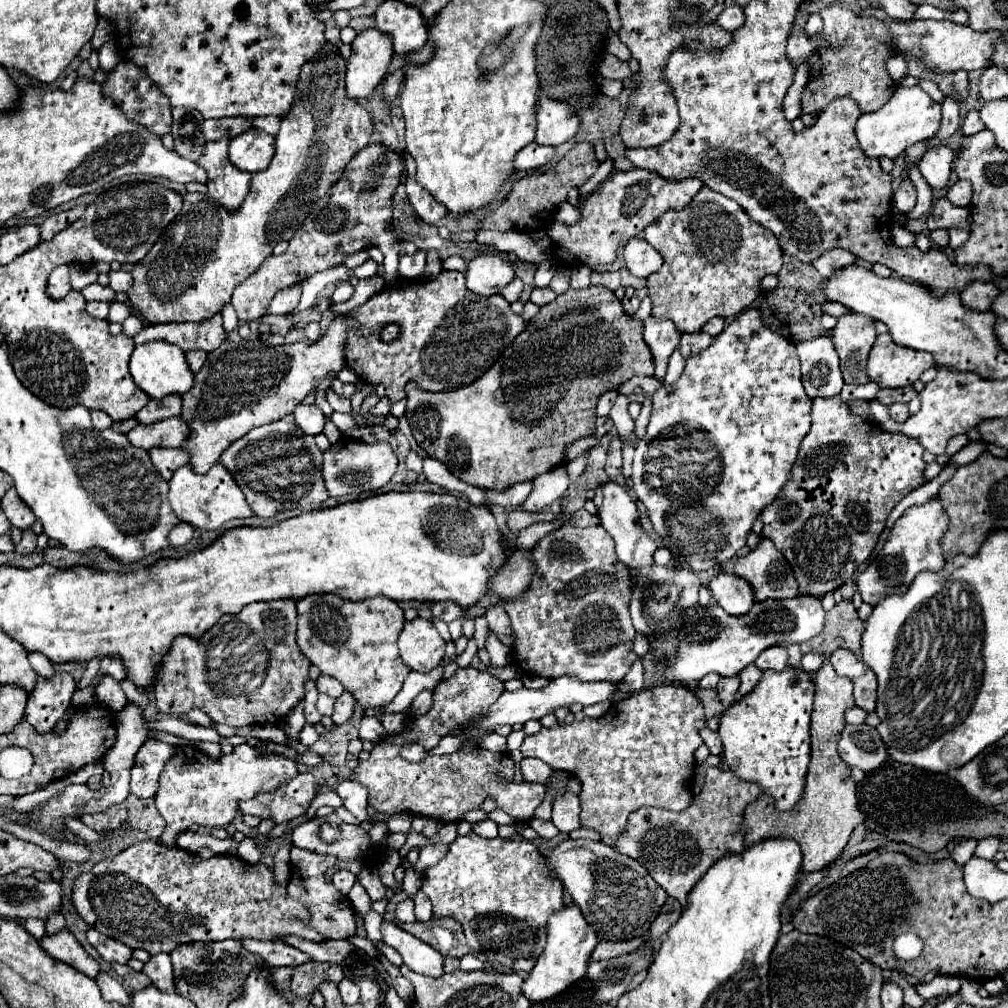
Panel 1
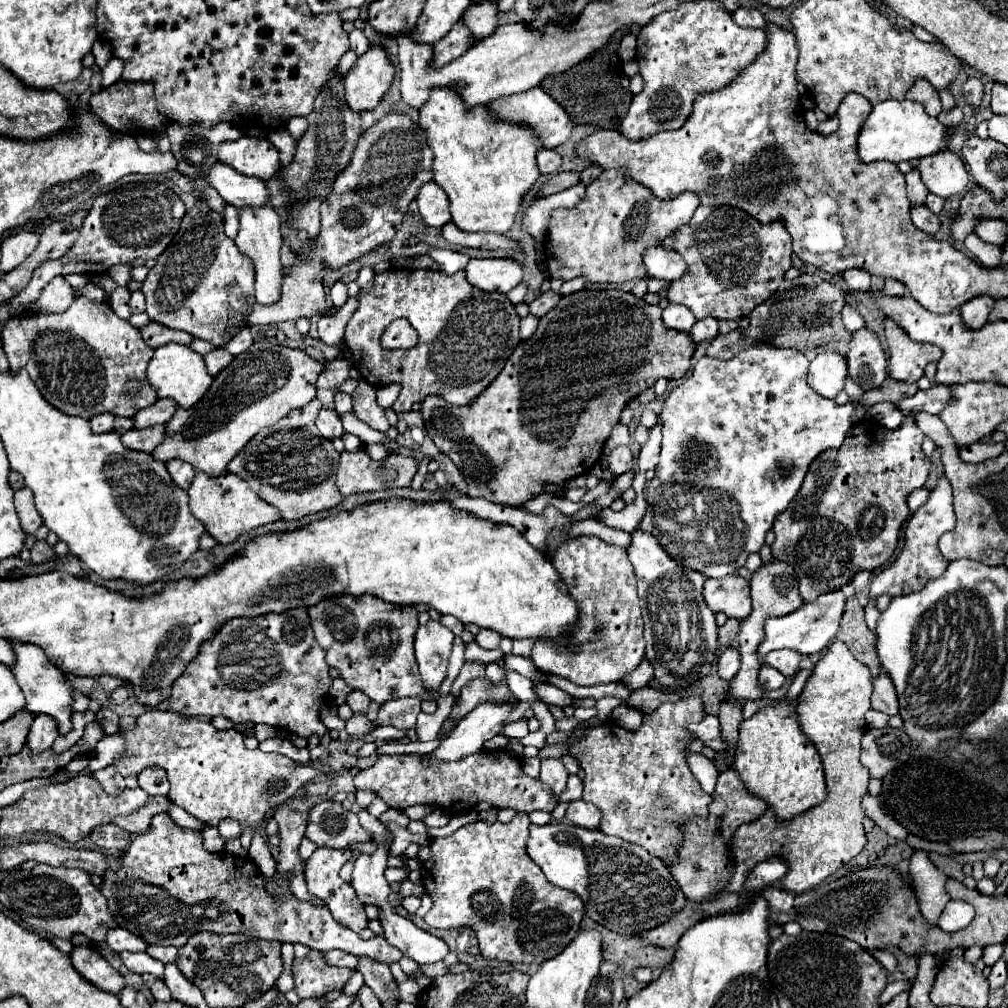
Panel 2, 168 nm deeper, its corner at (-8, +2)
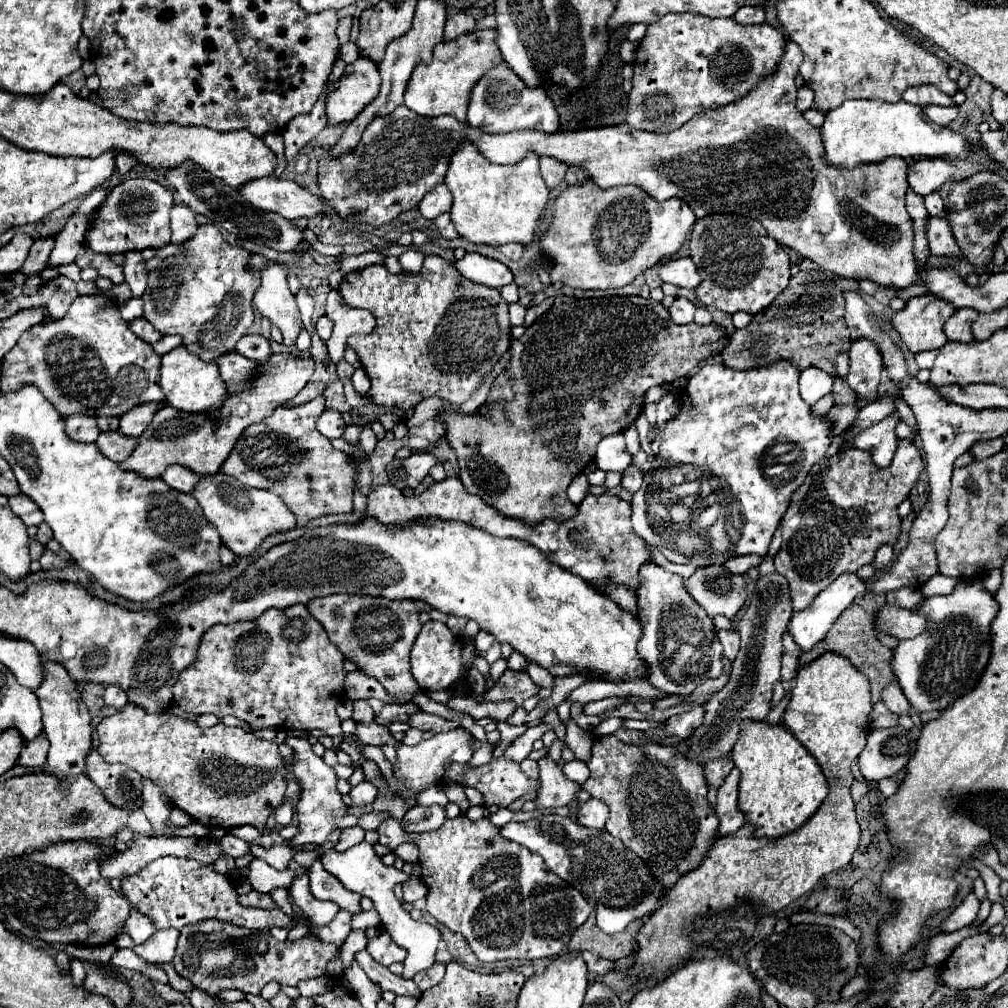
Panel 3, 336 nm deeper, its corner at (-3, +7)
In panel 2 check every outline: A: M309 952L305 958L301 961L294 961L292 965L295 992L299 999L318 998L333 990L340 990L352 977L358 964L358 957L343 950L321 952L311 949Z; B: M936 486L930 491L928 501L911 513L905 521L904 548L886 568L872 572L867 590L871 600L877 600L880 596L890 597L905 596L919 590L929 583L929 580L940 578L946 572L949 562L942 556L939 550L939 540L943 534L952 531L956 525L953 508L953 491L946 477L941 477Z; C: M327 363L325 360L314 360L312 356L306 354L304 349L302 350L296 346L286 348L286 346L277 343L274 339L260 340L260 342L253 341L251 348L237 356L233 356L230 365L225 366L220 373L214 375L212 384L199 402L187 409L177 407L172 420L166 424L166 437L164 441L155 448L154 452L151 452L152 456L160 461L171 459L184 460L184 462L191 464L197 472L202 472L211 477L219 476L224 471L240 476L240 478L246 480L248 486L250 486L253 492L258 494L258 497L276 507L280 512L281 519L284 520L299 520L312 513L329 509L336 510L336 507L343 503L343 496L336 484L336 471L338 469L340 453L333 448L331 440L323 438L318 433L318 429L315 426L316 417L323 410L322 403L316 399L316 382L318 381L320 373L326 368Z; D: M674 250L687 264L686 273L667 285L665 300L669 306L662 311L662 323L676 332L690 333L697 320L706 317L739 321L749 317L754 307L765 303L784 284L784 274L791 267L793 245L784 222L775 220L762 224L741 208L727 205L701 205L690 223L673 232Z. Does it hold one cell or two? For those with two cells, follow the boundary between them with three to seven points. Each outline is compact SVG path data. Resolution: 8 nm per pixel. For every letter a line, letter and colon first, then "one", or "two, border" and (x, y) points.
A: two, border (321, 952), (321, 956), (330, 965), (349, 967), (354, 970)
B: one
C: two, border (315, 399), (292, 409), (280, 419), (258, 431), (227, 463), (227, 470)
D: two, border (669, 304), (678, 303), (683, 305), (696, 320)

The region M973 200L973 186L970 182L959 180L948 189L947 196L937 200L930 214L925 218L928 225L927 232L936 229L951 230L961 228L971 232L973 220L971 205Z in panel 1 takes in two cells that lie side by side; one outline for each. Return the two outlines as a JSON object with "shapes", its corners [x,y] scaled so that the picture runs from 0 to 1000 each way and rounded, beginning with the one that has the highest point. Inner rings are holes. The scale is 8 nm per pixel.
{"shapes":[[[[951,179],[940,188],[939,194],[944,202],[951,205],[963,205],[965,198],[965,185],[962,181]]],[[[933,196],[926,203],[923,212],[918,216],[921,223],[920,230],[929,227],[943,228],[944,226],[953,226],[963,230],[965,218],[962,211],[963,205],[951,205],[944,202],[940,196]]]]}

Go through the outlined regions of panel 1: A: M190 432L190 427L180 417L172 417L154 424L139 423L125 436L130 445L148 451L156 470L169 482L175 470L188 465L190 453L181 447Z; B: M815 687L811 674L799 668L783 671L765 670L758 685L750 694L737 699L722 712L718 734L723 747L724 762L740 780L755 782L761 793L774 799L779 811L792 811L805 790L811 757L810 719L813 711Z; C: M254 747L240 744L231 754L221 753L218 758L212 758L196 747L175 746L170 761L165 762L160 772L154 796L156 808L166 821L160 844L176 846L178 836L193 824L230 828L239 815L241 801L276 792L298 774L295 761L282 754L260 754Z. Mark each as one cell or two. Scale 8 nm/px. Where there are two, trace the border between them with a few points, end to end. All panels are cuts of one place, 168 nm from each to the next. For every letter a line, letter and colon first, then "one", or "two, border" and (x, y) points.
A: two, border (180, 448), (154, 447), (147, 450)
B: one
C: one

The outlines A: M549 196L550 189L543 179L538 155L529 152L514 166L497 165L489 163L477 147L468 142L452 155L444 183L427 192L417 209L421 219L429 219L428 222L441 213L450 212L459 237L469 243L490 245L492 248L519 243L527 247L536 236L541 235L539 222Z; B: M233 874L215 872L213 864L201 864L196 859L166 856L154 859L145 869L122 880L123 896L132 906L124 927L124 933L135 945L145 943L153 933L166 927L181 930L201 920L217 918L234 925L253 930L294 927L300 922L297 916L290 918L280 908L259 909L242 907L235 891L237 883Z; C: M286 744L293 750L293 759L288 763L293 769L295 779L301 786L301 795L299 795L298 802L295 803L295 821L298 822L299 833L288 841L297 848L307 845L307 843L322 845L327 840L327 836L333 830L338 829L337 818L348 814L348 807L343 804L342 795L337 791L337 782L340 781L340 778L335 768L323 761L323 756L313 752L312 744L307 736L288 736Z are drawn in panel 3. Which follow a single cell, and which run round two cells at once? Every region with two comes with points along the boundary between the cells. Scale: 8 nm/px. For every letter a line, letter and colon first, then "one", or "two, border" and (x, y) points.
A: two, border (444, 183), (452, 196), (450, 212)
B: two, border (133, 909), (138, 909), (144, 913), (157, 929)
C: one

